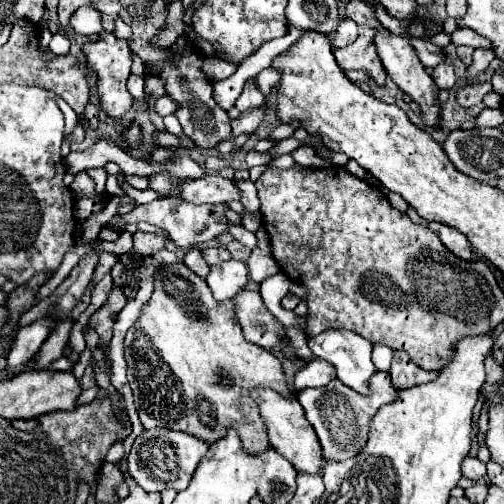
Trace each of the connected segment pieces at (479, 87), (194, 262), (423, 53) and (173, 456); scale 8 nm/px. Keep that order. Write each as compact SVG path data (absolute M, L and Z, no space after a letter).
M472 82L470 86L464 86L458 90L456 100L460 102L460 106L468 108L468 106L478 106L482 104L484 96L492 92L492 84L490 82Z
M192 248L192 250L182 258L182 262L184 262L194 274L198 274L200 278L206 278L208 272L210 272L210 266L204 262L204 258L200 256L200 250L198 250L198 248Z
M412 38L412 46L416 48L416 54L420 58L420 62L426 68L436 68L438 64L442 64L446 60L446 54L440 46L436 46L430 40L422 40L422 38Z
M152 428L152 430L144 430L128 456L128 470L130 476L148 492L162 492L166 488L174 488L176 492L186 490L192 474L198 466L198 462L202 460L202 456L206 454L208 444L204 444L204 440L196 440L194 436L176 432L176 430L168 430L168 428Z

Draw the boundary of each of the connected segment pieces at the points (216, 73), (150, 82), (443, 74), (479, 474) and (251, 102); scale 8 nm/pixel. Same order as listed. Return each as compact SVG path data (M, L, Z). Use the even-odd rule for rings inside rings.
M202 54L206 60L204 60L204 72L208 74L208 76L212 76L212 80L224 80L224 78L228 78L228 76L232 76L234 72L236 72L236 64L232 64L232 62L226 62L226 60L222 60L222 58L218 58L218 56L206 56L206 54Z
M148 76L145 81L146 92L152 96L152 98L158 98L158 96L164 96L164 86L162 86L162 80L158 76Z
M450 62L442 64L440 68L436 68L436 70L432 72L432 78L434 78L434 82L436 82L436 86L438 86L440 90L452 90L454 84L456 84L454 68L452 68Z
M464 458L462 462L462 474L474 482L482 480L486 476L486 464L482 464L478 458Z
M250 78L246 84L244 84L244 92L240 94L240 98L236 100L236 108L240 112L248 112L248 110L258 110L260 106L264 104L264 96L258 92L256 84L254 84L254 78Z

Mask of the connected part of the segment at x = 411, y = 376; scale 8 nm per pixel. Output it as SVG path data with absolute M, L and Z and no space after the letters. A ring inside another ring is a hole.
M396 350L392 358L390 376L392 376L392 386L400 390L400 388L410 388L414 384L430 382L432 378L438 376L438 372L430 372L430 370L416 366L404 350Z

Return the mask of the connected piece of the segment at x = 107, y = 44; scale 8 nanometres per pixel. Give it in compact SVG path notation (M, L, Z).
M102 32L100 40L96 44L84 44L82 52L86 56L86 66L96 74L100 108L108 116L124 116L132 108L132 100L134 100L126 88L126 80L130 76L130 66L132 66L132 50L128 48L128 42L118 40L114 34Z

